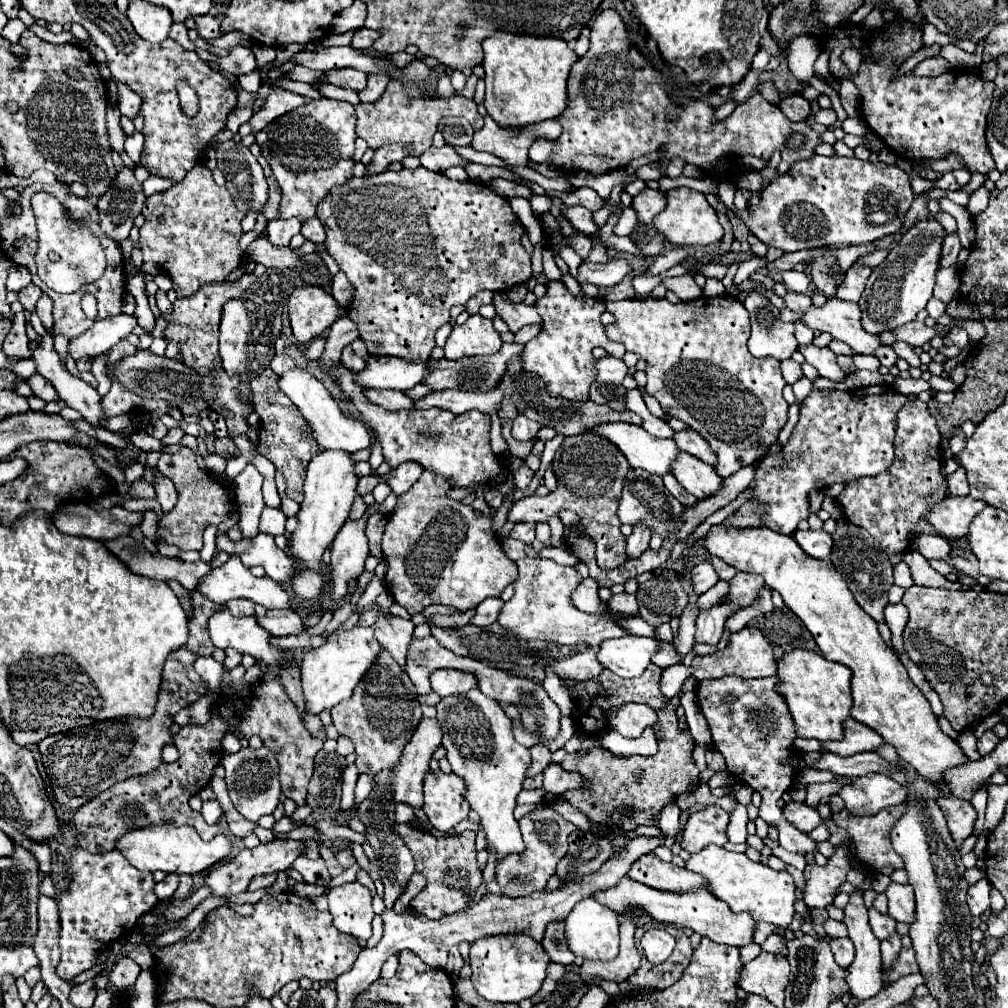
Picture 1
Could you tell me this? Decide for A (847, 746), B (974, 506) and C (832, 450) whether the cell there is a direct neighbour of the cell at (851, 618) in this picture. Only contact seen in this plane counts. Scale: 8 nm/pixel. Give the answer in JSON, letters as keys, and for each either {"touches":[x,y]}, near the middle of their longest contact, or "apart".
{"A":{"touches":[869,727]},"B":"apart","C":{"touches":[777,531]}}

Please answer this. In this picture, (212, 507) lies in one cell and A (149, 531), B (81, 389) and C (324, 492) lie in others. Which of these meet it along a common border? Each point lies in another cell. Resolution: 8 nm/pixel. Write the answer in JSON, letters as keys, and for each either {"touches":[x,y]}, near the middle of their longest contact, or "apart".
{"A":{"touches":[157,529]},"B":"apart","C":"apart"}

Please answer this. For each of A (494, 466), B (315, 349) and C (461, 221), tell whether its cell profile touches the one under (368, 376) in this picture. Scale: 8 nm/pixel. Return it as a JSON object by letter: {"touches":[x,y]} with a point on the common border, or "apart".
{"A":{"touches":[357,382]},"B":"apart","C":{"touches":[398,357]}}

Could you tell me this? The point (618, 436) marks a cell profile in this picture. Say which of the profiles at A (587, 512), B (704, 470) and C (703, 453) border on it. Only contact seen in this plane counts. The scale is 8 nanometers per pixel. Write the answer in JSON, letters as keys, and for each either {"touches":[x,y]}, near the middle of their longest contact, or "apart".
{"A":{"touches":[616,447]},"B":{"touches":[674,462]},"C":{"touches":[676,444]}}

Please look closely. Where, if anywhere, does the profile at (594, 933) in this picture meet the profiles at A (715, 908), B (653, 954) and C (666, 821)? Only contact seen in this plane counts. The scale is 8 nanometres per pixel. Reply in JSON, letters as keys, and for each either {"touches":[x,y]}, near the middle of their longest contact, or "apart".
{"A":{"touches":[605,905]},"B":"apart","C":"apart"}

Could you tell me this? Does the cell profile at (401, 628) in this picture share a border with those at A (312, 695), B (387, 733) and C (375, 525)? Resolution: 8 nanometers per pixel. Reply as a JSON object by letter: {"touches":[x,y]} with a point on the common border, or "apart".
{"A":{"touches":[376,638]},"B":{"touches":[394,659]},"C":"apart"}

